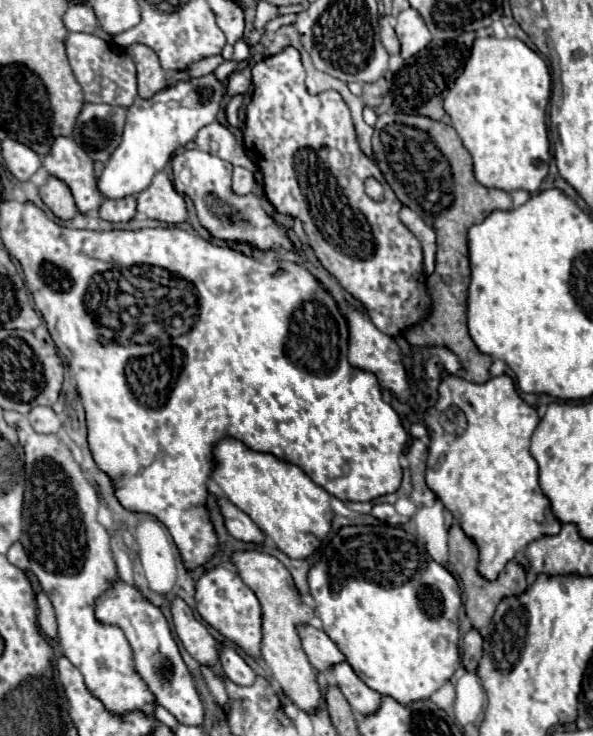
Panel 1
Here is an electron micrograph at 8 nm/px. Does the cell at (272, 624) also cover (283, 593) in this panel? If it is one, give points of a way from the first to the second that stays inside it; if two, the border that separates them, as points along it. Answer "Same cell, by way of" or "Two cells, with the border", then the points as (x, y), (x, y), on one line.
Same cell, by way of (272, 612)

